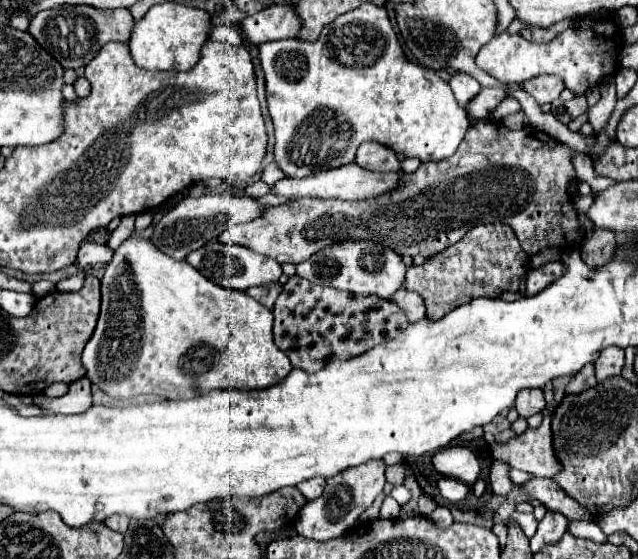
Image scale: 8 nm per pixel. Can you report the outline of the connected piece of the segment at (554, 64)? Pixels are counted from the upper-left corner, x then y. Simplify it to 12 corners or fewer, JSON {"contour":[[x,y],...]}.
{"contour":[[596,17],[550,43],[496,35],[476,65],[502,83],[558,75],[574,95],[616,71]]}

